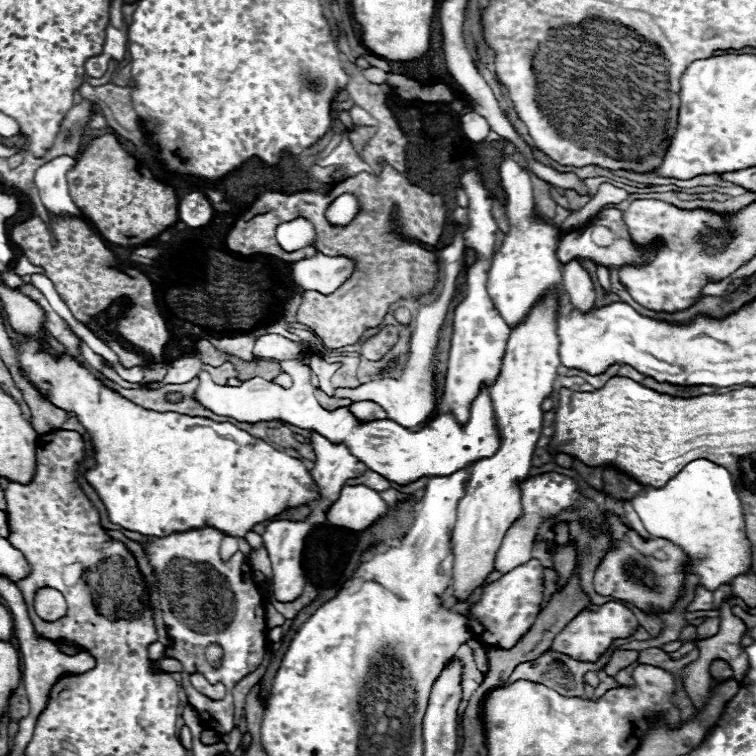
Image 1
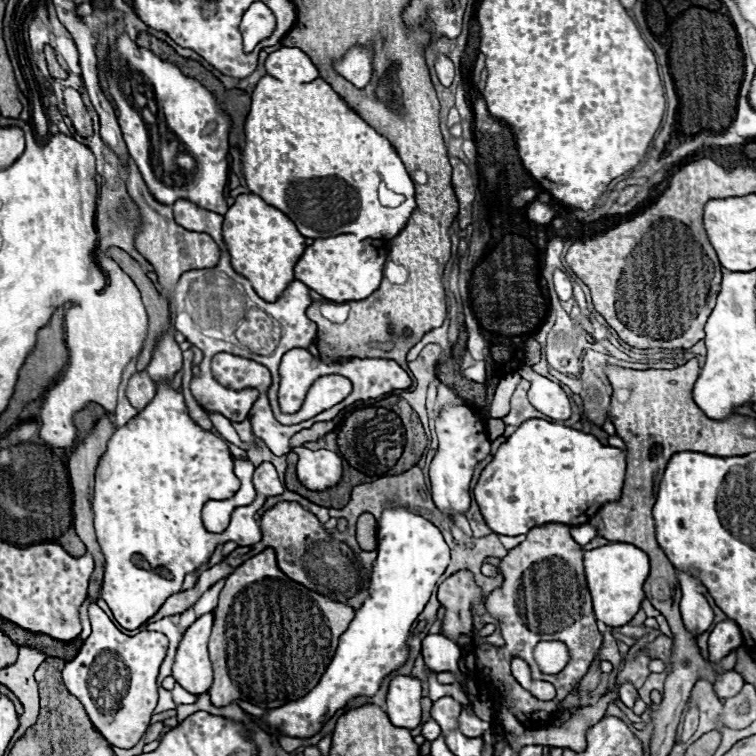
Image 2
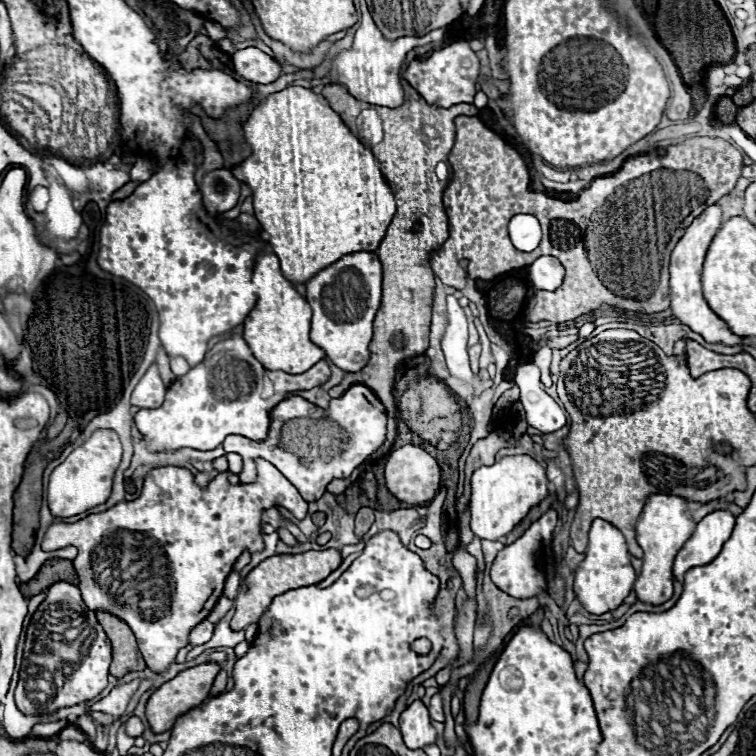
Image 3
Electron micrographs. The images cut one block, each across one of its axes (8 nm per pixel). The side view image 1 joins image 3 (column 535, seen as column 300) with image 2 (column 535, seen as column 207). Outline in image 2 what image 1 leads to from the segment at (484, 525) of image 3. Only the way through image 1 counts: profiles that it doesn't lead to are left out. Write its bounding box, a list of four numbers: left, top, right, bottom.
[474,420,626,536]

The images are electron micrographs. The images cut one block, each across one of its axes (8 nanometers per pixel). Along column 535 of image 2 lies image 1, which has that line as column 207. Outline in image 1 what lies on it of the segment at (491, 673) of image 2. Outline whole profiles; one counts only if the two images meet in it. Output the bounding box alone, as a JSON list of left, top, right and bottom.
[146,528,266,734]

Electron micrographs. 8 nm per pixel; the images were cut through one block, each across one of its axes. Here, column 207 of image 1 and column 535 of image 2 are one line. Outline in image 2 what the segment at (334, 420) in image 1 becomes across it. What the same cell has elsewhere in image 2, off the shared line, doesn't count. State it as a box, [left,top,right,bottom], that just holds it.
[518,365,572,420]

